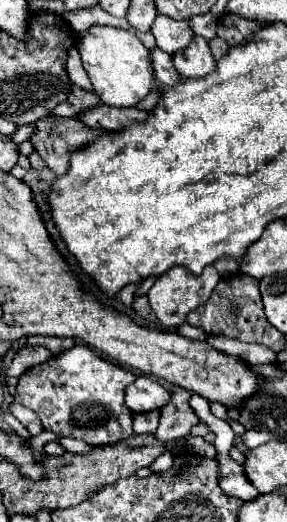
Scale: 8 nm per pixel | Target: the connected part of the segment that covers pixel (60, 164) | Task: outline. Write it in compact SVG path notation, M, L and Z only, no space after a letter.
M46 116L34 122L34 132L30 142L40 158L46 162L48 168L56 172L56 176L66 174L70 170L70 156L94 142L96 138L108 132L88 128L80 122L80 118L60 118L60 116Z

